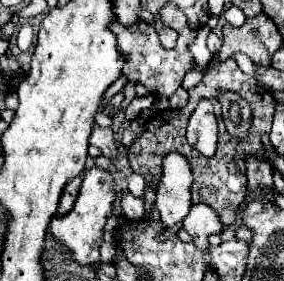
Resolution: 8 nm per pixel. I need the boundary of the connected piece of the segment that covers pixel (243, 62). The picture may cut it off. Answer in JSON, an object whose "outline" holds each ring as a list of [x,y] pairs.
{"outline":[[[237,53],[235,55],[235,60],[238,67],[246,74],[254,76],[256,73],[256,67],[252,60],[243,53]]]}

